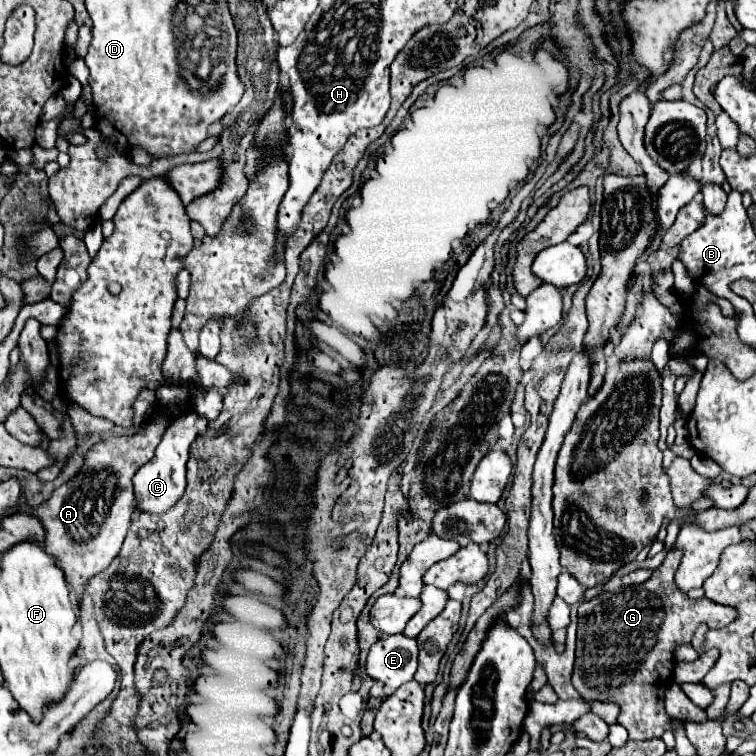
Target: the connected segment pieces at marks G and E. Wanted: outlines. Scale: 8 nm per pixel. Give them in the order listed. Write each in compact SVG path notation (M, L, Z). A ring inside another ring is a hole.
M672 548L666 556L666 560L652 572L652 576L642 582L640 586L620 586L616 590L604 590L600 592L596 598L592 600L586 600L578 606L578 644L576 644L576 664L574 664L574 676L572 676L572 684L574 688L580 692L582 698L586 700L598 700L598 702L614 702L620 706L620 716L618 716L618 724L622 724L628 734L630 734L630 740L652 740L652 738L660 738L666 730L672 730L672 718L666 714L666 708L664 708L664 692L666 688L672 684L672 672L674 672L674 650L678 644L688 644L694 636L694 630L698 628L700 622L706 622L710 628L724 628L728 626L734 618L736 618L736 610L732 606L722 606L722 604L716 604L712 600L706 600L706 598L700 598L700 600L692 600L688 598L684 592L680 592L674 584L674 574L680 566L680 560L682 560L682 552Z
M404 634L382 636L376 644L372 644L366 660L368 676L392 688L410 682L416 668L418 644L414 638L408 638Z

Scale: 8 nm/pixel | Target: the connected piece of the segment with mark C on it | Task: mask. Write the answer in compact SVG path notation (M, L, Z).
M188 410L188 412L182 412L180 416L176 416L172 420L170 428L166 428L162 442L156 448L154 460L144 464L134 474L132 484L136 490L136 510L148 512L148 514L160 514L160 512L166 512L168 508L172 508L180 500L180 496L186 490L186 462L190 456L190 446L198 438L196 420L198 420L198 414L194 410Z

